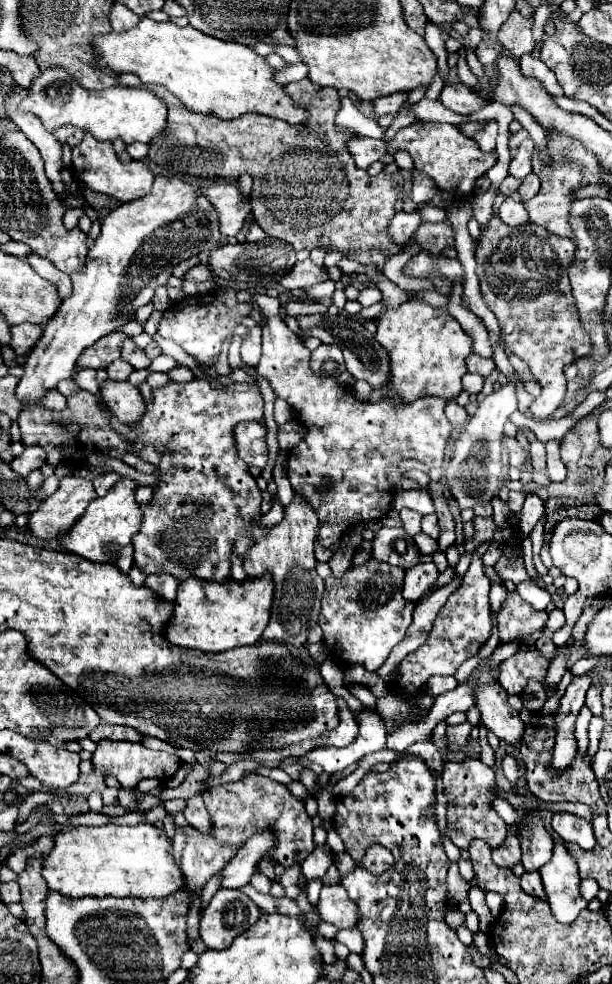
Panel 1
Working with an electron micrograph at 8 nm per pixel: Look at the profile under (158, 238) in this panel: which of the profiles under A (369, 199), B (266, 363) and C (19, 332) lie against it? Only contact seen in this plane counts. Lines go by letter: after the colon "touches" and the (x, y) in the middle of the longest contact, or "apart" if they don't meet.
A: touches (168, 174)
B: apart
C: touches (36, 341)

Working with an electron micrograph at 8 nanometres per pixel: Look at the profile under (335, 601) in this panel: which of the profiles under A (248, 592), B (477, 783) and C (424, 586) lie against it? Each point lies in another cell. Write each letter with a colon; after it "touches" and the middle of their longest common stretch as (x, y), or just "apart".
A: apart
B: apart
C: touches (402, 590)

